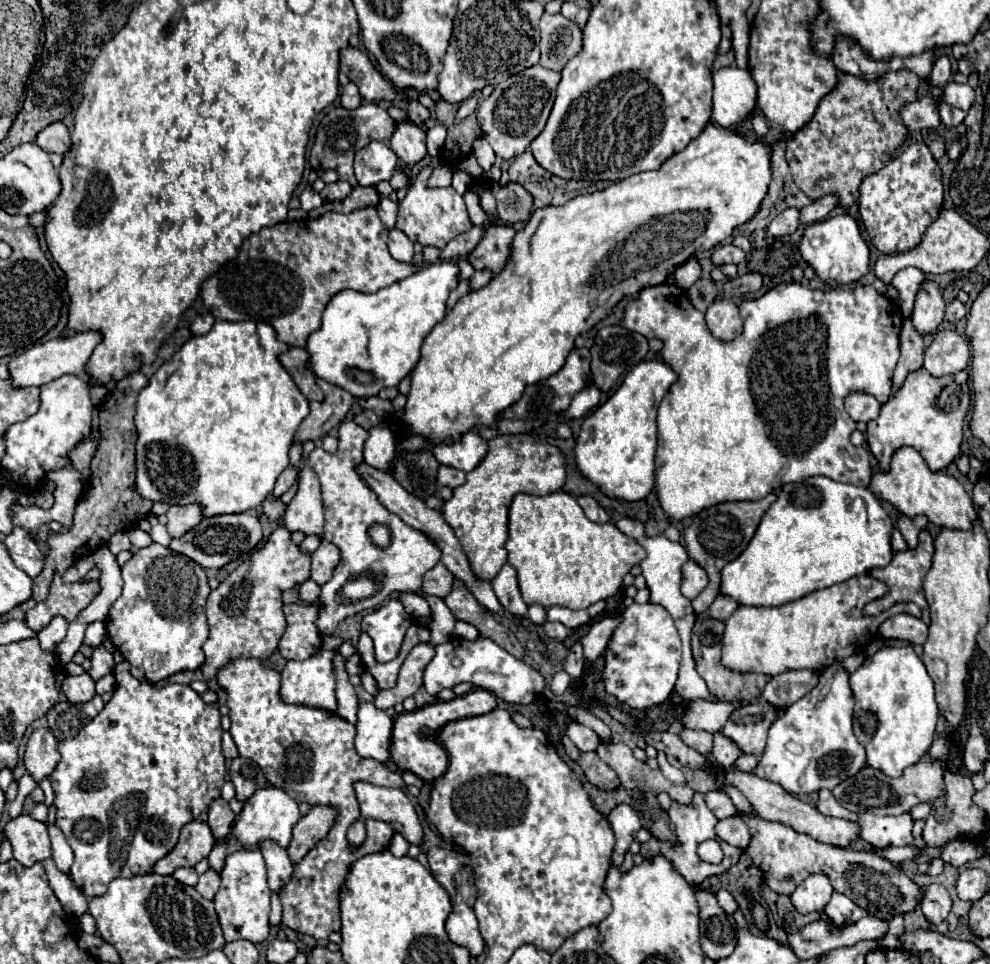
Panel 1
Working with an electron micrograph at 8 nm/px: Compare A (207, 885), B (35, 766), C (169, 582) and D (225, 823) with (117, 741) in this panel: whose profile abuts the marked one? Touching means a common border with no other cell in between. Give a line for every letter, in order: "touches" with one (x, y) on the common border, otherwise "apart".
A: apart
B: touches (60, 758)
C: touches (141, 679)
D: touches (212, 802)

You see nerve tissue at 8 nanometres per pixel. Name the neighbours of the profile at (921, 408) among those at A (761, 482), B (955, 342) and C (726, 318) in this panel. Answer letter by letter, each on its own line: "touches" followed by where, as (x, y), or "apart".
A: touches (870, 452)
B: touches (941, 375)
C: apart

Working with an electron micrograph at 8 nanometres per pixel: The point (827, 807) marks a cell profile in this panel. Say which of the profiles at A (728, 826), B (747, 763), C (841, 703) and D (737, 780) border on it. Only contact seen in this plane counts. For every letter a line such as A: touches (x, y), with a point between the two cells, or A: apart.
A: apart
B: apart
C: touches (824, 788)
D: touches (832, 816)

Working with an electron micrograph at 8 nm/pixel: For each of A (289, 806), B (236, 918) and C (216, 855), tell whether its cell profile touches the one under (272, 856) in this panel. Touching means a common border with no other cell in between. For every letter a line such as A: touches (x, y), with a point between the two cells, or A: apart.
A: touches (272, 841)
B: touches (266, 870)
C: apart

